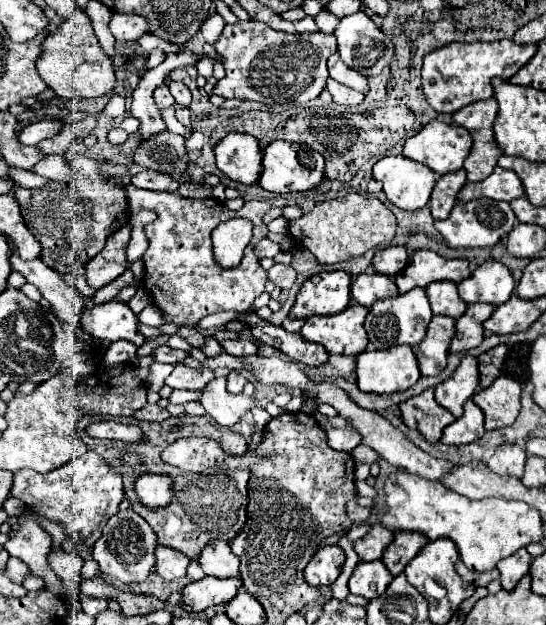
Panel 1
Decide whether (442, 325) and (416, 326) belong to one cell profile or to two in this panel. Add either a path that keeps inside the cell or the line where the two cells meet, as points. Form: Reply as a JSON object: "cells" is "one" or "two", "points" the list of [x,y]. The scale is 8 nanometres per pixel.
{"cells":"two","points":[[415,349],[425,338],[428,326],[435,315]]}

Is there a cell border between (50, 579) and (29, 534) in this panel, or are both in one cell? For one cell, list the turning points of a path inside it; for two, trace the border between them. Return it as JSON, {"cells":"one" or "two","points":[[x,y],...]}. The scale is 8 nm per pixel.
{"cells":"one","points":[[36,556]]}

